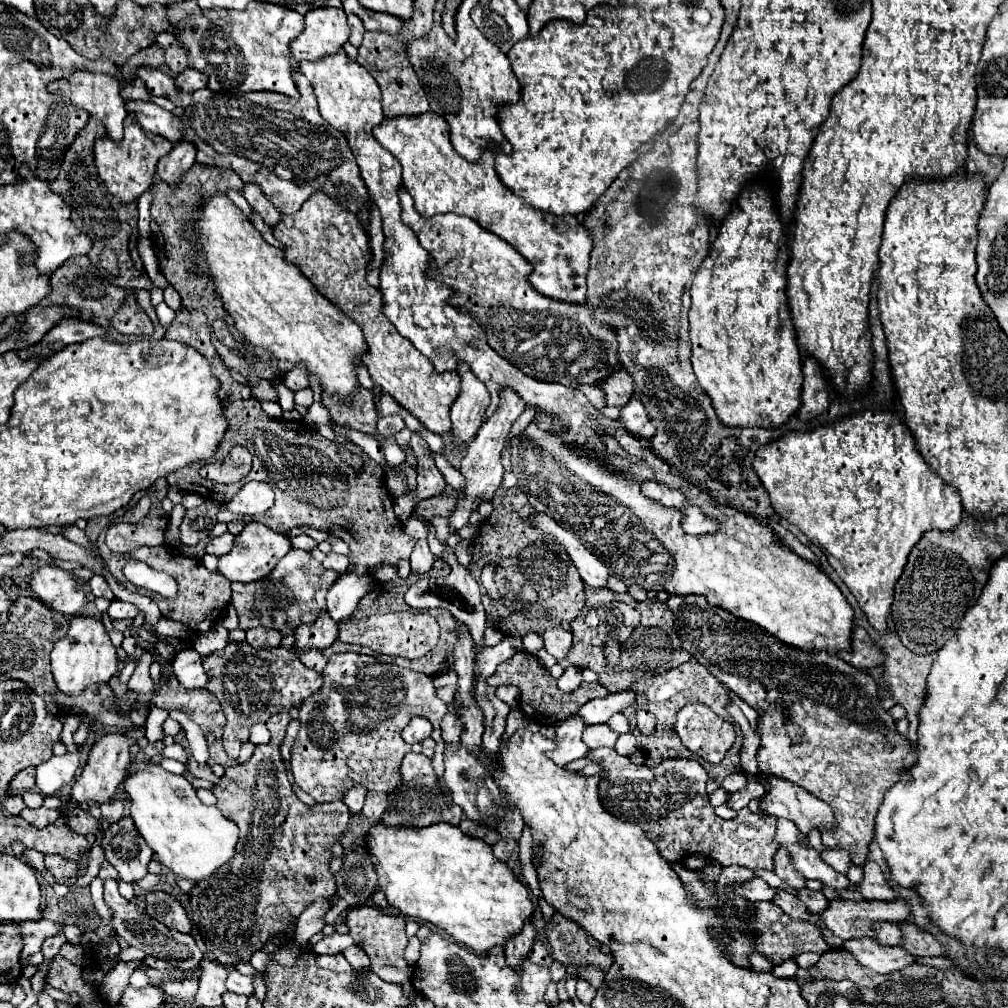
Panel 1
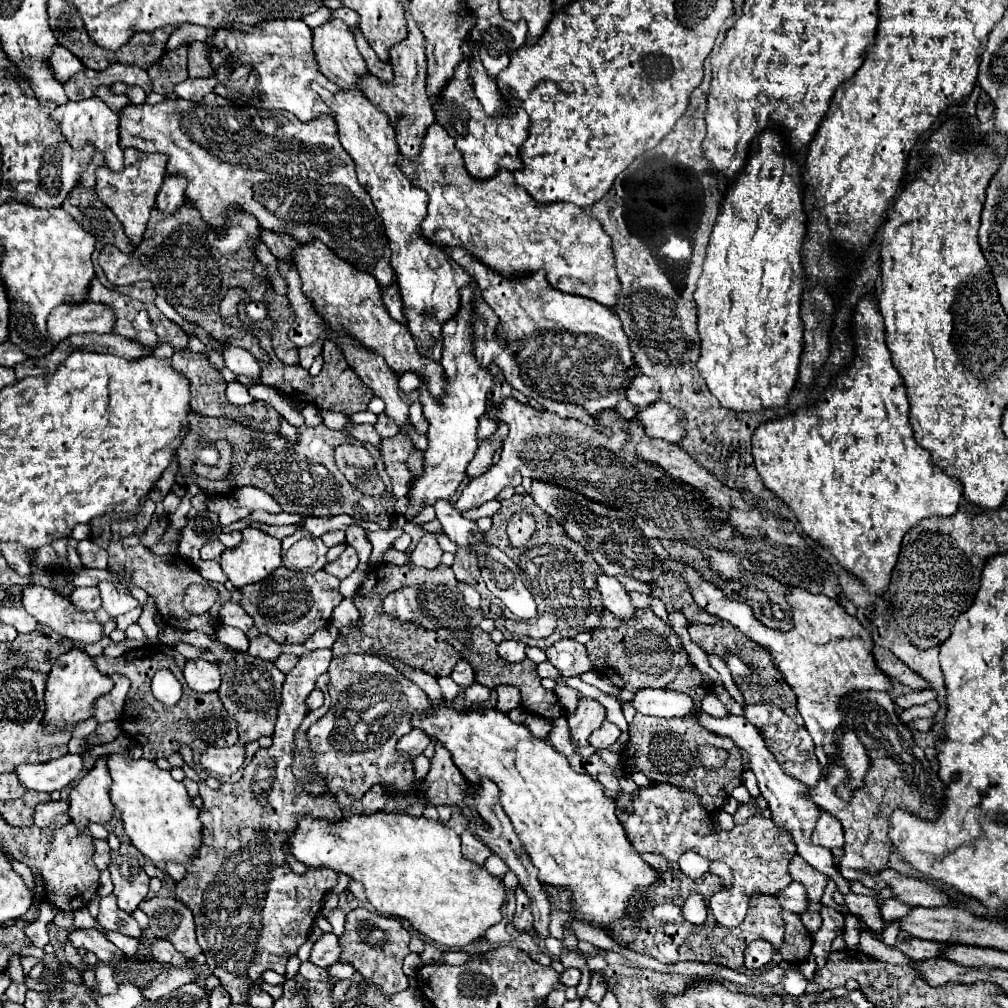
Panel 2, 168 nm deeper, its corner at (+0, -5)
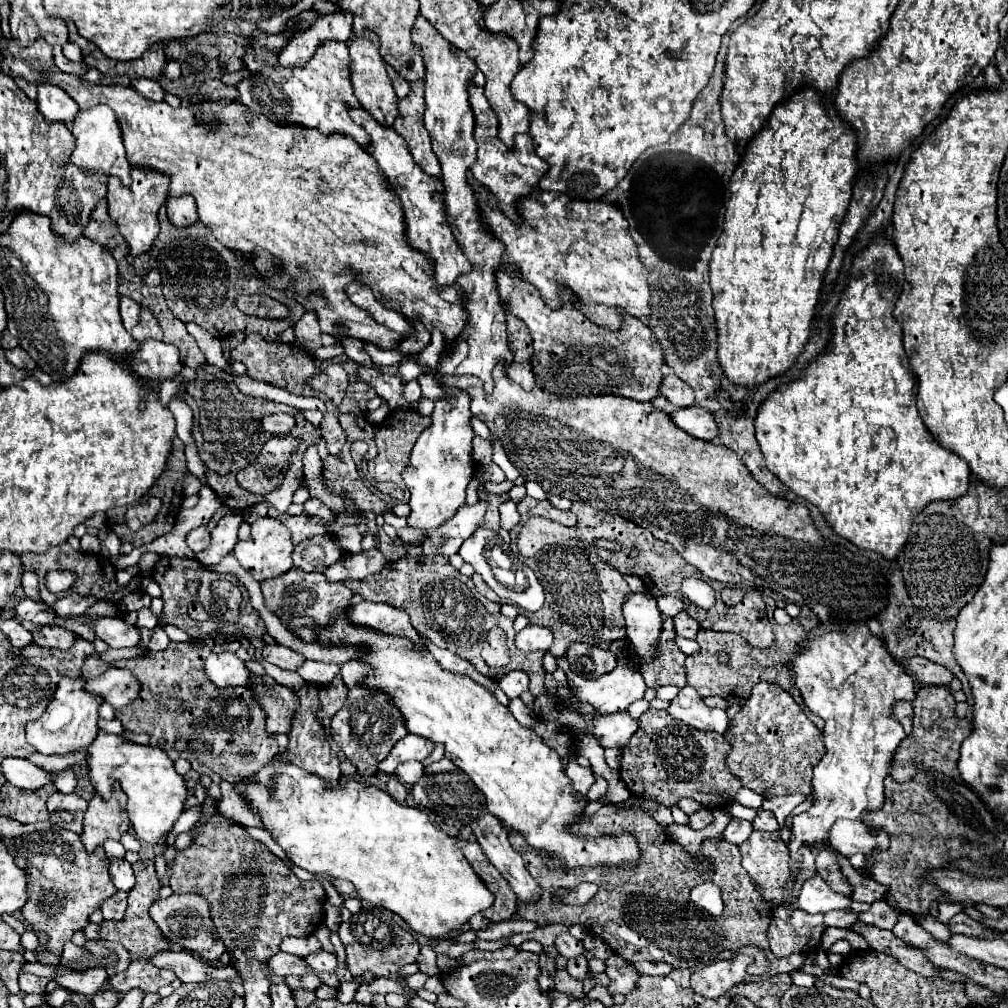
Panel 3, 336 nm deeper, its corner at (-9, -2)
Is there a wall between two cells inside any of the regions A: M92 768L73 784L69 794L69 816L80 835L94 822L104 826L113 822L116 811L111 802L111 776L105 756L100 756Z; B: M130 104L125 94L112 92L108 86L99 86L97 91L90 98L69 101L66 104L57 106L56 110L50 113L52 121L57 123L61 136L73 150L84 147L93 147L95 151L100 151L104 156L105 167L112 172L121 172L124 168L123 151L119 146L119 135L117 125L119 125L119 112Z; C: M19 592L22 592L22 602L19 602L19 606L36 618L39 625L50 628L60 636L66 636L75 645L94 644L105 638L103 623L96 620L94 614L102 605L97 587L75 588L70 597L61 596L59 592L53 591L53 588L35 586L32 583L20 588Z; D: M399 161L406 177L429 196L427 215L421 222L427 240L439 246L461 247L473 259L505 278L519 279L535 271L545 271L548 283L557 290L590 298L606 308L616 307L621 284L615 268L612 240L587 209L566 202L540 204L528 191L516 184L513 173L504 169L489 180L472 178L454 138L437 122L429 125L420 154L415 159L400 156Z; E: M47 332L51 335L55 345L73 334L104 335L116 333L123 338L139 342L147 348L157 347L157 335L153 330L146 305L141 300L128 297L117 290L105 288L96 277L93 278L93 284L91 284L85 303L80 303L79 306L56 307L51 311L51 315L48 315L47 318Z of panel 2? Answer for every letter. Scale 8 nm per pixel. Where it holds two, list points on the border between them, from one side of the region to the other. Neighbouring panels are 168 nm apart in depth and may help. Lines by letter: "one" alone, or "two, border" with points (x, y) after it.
A: one
B: two, border (93, 94), (106, 104), (118, 113)
C: two, border (69, 597), (69, 601), (75, 607), (82, 611), (94, 612)
D: one
E: two, border (87, 301), (99, 300), (114, 310), (116, 318), (112, 326), (113, 332)

